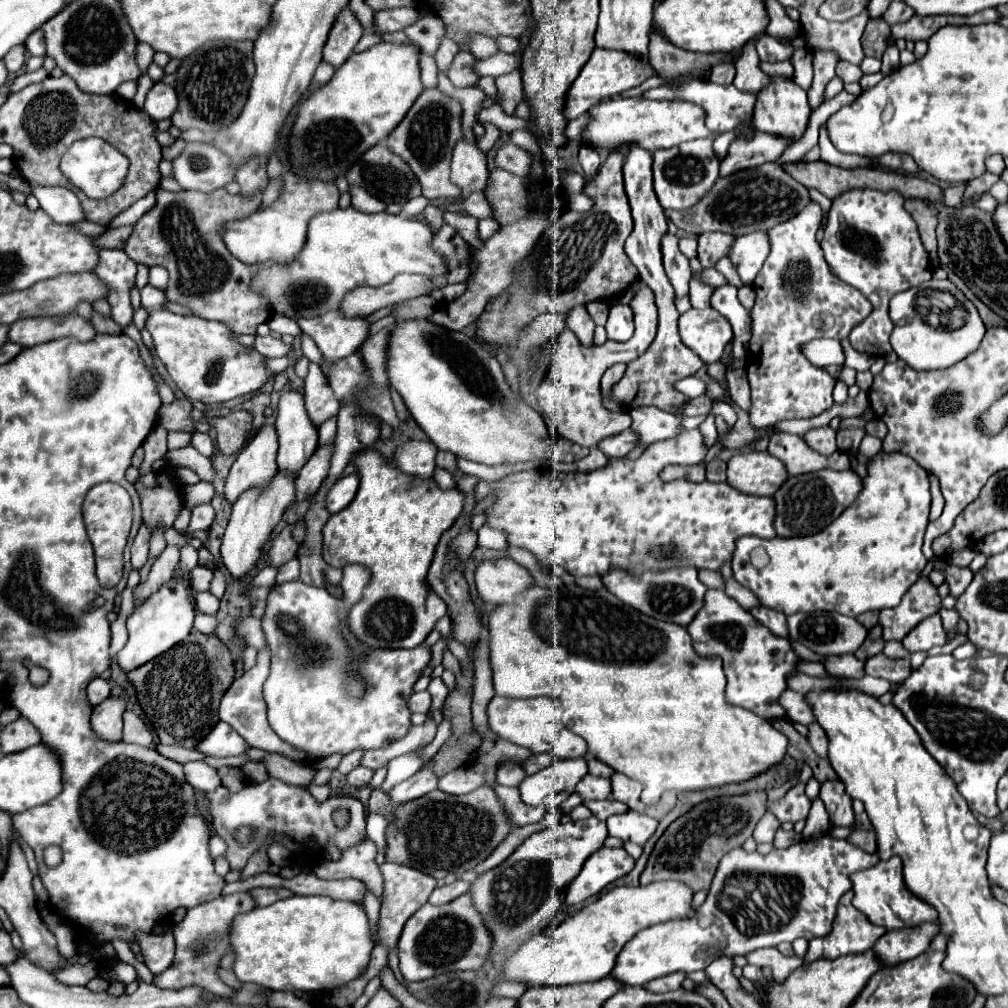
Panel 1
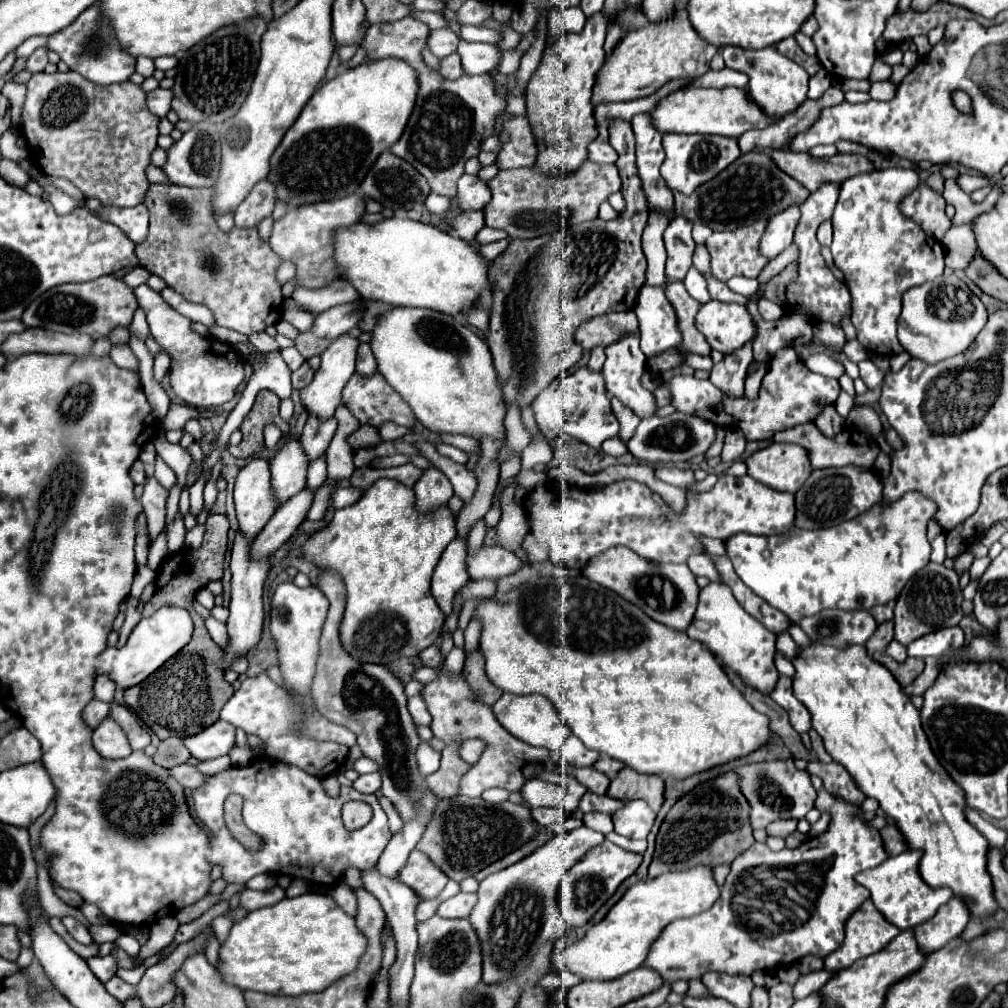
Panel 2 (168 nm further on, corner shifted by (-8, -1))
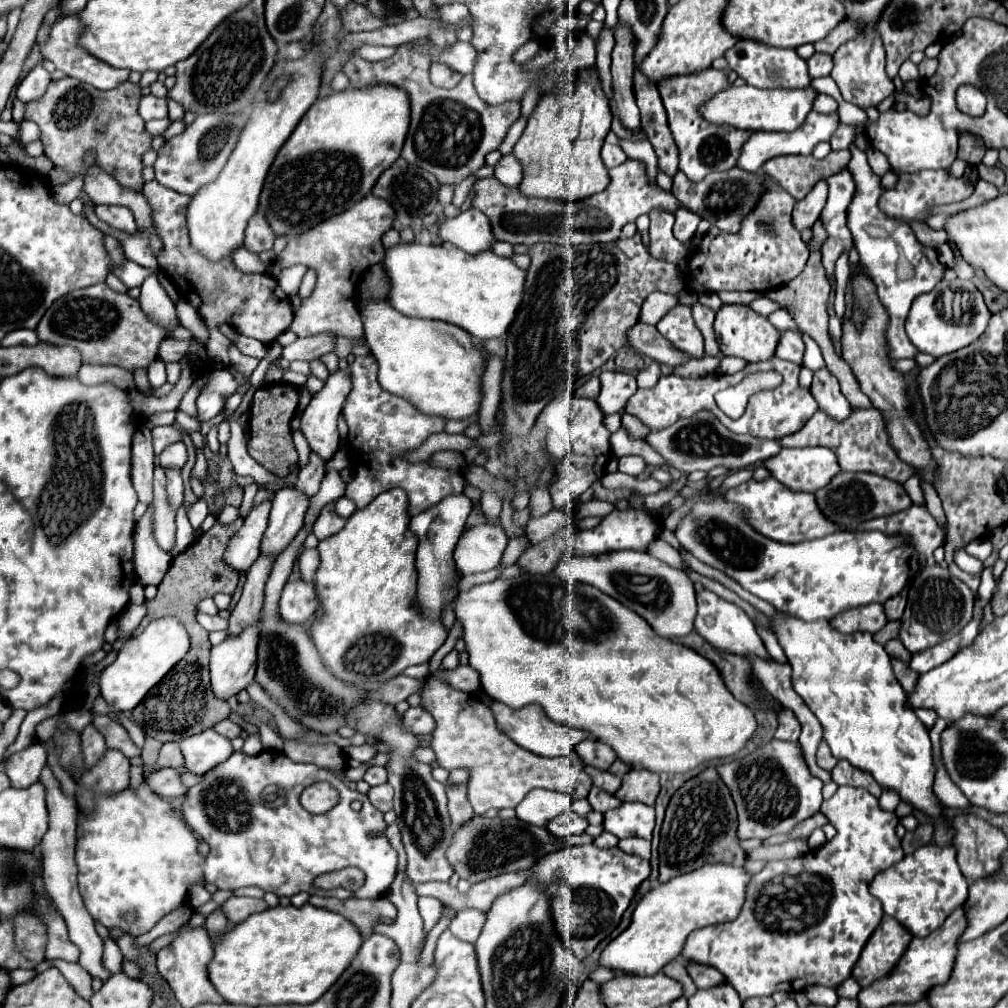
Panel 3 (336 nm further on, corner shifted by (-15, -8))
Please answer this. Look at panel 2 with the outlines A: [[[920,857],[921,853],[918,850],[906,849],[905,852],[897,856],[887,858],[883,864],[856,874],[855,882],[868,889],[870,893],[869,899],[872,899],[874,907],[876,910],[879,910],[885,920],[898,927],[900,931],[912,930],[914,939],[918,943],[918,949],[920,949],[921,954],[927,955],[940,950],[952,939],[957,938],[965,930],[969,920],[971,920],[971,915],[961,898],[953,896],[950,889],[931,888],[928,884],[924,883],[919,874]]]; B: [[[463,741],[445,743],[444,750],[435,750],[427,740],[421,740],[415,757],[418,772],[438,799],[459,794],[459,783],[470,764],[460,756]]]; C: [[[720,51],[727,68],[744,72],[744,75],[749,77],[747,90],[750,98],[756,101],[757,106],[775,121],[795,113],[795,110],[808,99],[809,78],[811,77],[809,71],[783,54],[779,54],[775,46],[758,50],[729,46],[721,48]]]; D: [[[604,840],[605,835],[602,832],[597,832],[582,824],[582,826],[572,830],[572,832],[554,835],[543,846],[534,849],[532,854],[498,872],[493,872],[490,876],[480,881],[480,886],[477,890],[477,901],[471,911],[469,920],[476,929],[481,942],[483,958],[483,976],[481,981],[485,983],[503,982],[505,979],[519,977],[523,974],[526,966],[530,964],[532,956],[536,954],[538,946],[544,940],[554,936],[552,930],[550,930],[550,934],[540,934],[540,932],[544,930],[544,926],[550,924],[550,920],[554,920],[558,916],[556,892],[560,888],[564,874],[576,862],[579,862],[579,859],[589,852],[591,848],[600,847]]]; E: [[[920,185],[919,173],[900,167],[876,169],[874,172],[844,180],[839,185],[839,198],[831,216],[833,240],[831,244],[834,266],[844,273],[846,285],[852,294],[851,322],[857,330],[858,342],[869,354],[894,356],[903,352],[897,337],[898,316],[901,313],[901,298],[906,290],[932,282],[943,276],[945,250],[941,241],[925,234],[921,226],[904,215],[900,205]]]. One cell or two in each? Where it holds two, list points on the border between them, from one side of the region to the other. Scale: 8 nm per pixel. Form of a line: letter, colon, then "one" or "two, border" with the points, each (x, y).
A: two, border (953, 896), (934, 915), (911, 929)
B: two, border (441, 752), (439, 765), (424, 778)
C: one
D: one
E: one

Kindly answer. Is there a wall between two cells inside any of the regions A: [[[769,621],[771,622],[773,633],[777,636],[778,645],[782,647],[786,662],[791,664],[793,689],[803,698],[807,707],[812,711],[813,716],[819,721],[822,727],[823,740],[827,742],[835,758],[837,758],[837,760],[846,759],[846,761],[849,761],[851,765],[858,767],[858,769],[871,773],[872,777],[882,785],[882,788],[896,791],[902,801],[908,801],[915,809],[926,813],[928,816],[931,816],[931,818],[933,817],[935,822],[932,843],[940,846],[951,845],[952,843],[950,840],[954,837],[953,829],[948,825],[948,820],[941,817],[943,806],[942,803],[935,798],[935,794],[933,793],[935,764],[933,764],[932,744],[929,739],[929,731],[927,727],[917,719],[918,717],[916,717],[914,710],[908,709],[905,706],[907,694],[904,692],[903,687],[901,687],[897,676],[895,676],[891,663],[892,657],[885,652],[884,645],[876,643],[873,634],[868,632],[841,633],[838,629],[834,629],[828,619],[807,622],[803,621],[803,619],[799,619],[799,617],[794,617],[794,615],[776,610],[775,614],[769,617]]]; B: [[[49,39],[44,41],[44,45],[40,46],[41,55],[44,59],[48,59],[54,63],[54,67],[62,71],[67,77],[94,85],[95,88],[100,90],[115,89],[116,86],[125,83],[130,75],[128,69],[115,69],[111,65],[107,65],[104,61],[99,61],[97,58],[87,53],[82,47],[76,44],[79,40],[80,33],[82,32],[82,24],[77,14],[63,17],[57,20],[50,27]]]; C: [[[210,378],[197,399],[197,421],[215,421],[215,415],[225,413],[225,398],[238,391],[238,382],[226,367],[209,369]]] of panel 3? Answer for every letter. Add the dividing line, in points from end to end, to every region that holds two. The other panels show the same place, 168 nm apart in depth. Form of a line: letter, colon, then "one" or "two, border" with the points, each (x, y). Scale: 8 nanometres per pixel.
A: one
B: one
C: one

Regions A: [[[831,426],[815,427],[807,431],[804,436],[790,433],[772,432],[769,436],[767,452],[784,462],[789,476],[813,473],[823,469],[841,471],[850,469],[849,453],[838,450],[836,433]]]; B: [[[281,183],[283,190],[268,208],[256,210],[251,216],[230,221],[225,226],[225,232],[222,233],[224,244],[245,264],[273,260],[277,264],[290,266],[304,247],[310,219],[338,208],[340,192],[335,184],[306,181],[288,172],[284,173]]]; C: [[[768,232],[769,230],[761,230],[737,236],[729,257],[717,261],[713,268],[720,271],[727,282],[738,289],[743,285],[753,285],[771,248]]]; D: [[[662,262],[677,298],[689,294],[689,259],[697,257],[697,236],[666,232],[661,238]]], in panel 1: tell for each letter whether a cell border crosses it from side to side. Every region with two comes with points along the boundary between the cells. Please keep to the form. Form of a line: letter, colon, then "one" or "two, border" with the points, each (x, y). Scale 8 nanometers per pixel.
A: two, border (803, 436), (802, 438), (809, 446), (822, 454), (828, 455), (837, 450)
B: one
C: two, border (729, 257), (740, 280), (744, 284)
D: two, border (680, 235), (678, 238), (678, 248), (688, 259)

